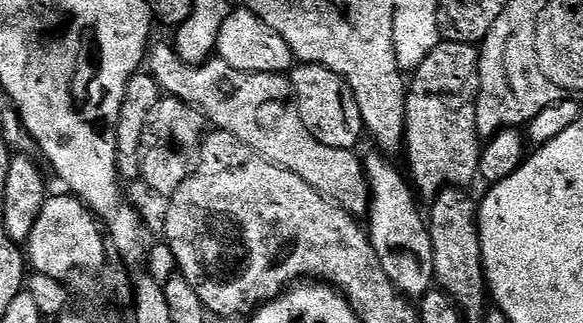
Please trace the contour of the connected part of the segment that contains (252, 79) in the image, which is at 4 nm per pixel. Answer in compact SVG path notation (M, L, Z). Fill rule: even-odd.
M150 45L147 51L147 72L159 84L159 88L168 97L178 98L187 104L196 106L216 129L230 130L243 144L261 154L271 164L279 168L287 168L287 172L295 172L311 188L315 188L324 196L336 202L349 214L365 216L369 212L369 179L365 177L365 168L360 157L351 150L343 148L327 148L327 144L319 144L311 132L303 124L297 111L297 103L293 101L293 88L285 74L268 74L267 72L239 72L231 68L222 58L213 56L197 66L189 66L180 58L172 45Z

